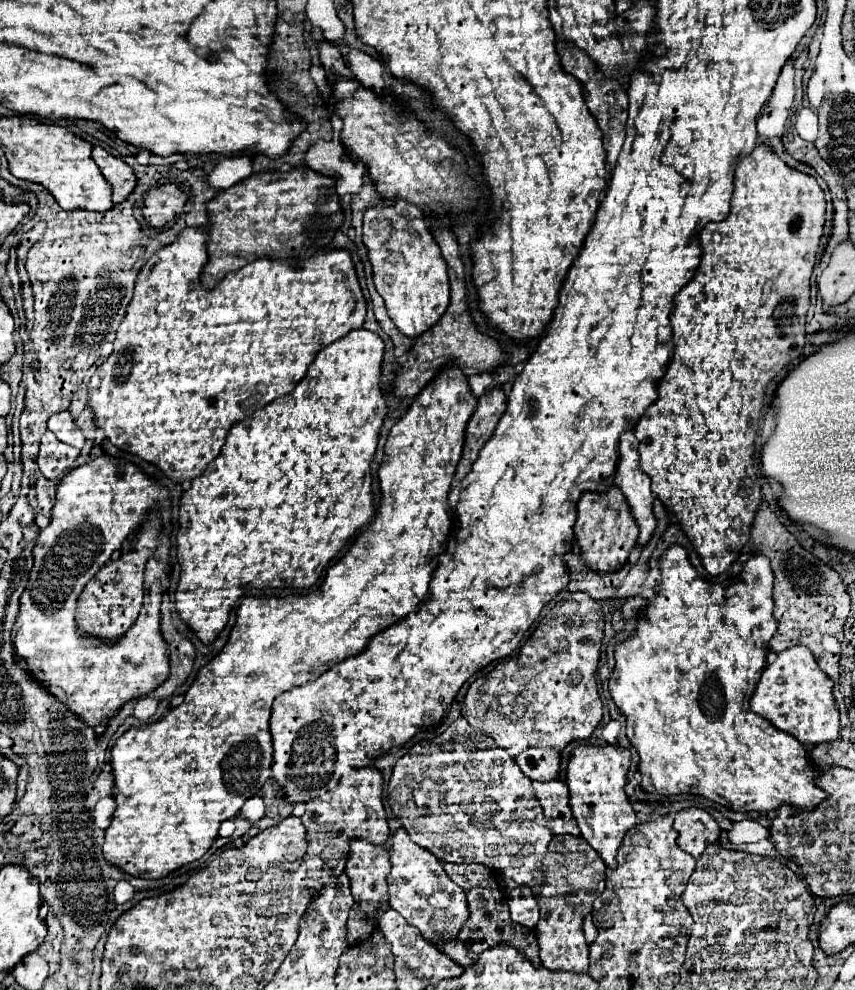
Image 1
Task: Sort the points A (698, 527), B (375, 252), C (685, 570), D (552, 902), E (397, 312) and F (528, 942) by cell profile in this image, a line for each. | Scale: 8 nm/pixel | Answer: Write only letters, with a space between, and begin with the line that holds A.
A
B E
C
D
F

